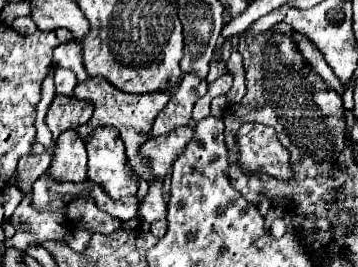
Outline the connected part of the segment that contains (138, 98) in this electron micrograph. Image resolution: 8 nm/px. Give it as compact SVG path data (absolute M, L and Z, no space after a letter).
M88 77L86 81L78 83L74 87L74 95L78 99L88 99L92 105L94 105L94 115L88 123L80 125L76 129L76 133L82 137L82 141L86 143L88 141L88 135L92 129L96 127L104 127L104 125L112 125L118 129L124 145L126 145L126 155L128 155L128 161L132 165L132 169L146 181L152 179L152 171L146 167L144 159L138 155L138 149L144 141L148 141L148 131L150 131L150 125L154 121L154 117L164 109L164 105L170 101L172 97L172 91L154 91L152 95L128 95L124 91L116 91L116 87L112 87L106 79L100 79L100 77Z

